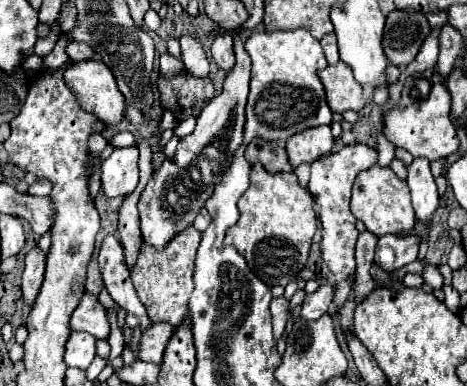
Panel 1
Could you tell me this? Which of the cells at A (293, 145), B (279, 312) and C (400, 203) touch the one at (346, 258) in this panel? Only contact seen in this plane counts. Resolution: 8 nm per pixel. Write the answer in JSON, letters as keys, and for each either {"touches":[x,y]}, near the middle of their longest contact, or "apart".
{"A":{"touches":[320,157]},"B":"apart","C":{"touches":[351,190]}}

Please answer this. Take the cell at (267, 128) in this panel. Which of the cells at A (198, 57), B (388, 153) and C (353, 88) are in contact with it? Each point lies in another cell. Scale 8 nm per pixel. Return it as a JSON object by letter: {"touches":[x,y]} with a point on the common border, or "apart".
{"A":"apart","B":"apart","C":{"touches":[324,88]}}

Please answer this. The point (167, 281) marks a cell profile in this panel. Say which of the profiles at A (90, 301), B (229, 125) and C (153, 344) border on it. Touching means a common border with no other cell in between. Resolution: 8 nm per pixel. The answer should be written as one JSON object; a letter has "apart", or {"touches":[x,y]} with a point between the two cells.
{"A":"apart","B":{"touches":[168,241]},"C":{"touches":[165,322]}}

